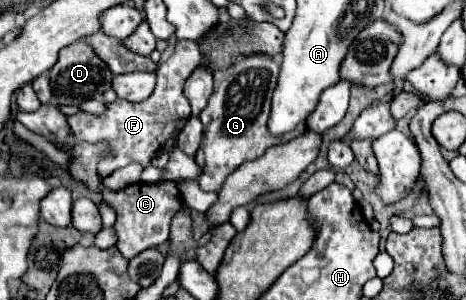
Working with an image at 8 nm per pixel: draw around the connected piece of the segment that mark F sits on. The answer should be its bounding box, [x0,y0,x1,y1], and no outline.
[55,40,201,178]

